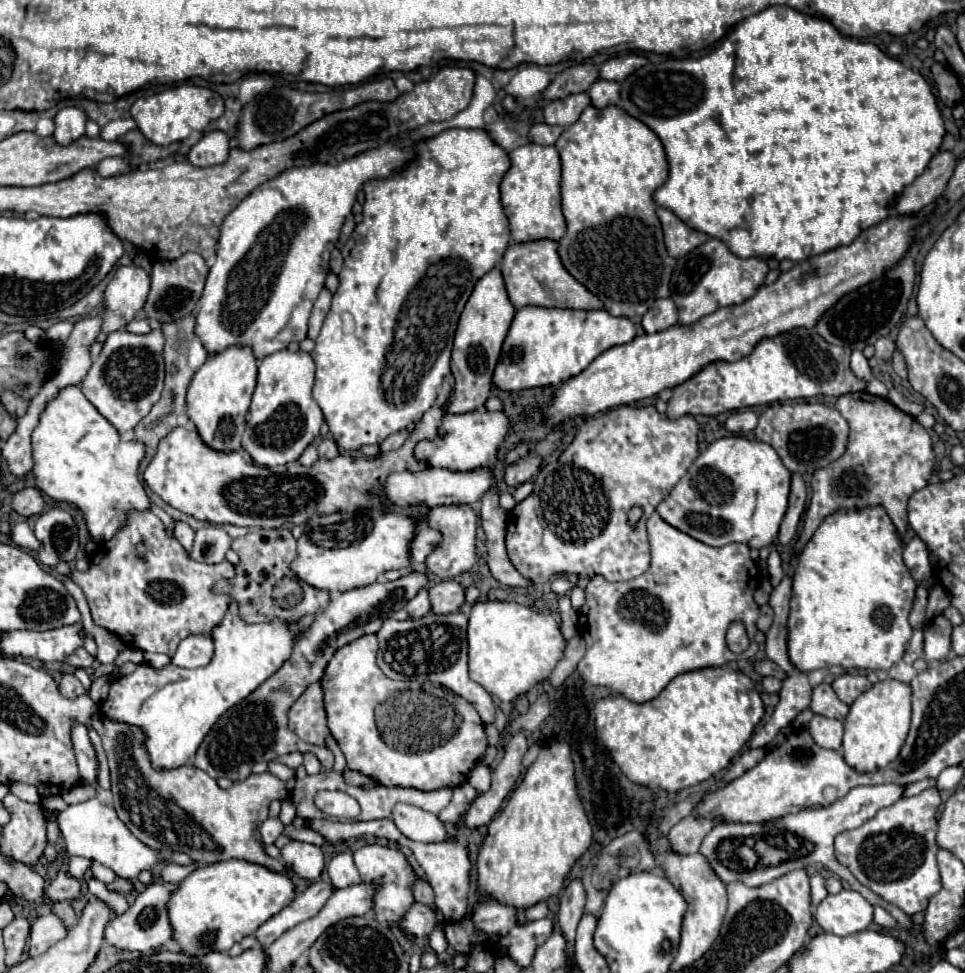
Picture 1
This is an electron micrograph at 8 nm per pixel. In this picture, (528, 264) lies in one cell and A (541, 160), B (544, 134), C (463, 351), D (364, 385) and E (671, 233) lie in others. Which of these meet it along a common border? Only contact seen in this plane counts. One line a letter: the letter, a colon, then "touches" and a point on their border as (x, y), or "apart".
A: touches (534, 240)
B: apart
C: touches (505, 288)
D: touches (504, 252)
E: apart

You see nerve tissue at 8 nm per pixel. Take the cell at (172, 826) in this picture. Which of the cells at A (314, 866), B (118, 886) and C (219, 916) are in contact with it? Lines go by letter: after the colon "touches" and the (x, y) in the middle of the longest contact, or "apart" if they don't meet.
A: touches (284, 865)
B: apart
C: touches (249, 862)

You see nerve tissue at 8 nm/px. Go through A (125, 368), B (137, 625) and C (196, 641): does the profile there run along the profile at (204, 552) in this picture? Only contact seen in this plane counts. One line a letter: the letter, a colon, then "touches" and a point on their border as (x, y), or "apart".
A: apart
B: touches (205, 562)
C: apart

